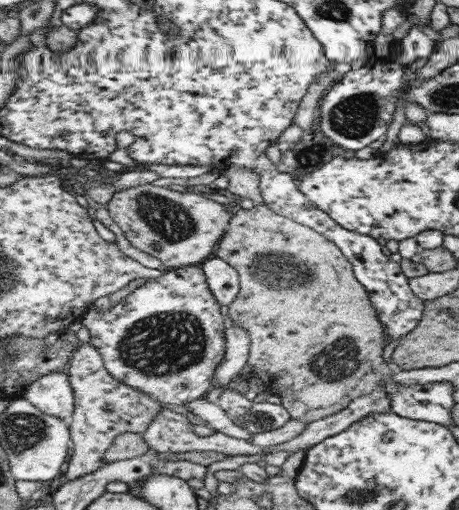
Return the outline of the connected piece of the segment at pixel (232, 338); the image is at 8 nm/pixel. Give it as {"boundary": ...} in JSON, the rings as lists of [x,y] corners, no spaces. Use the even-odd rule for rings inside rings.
{"boundary":[[[229,324],[226,330],[227,348],[224,360],[217,366],[213,386],[228,386],[244,366],[249,364],[251,352],[250,333],[237,324]]]}

